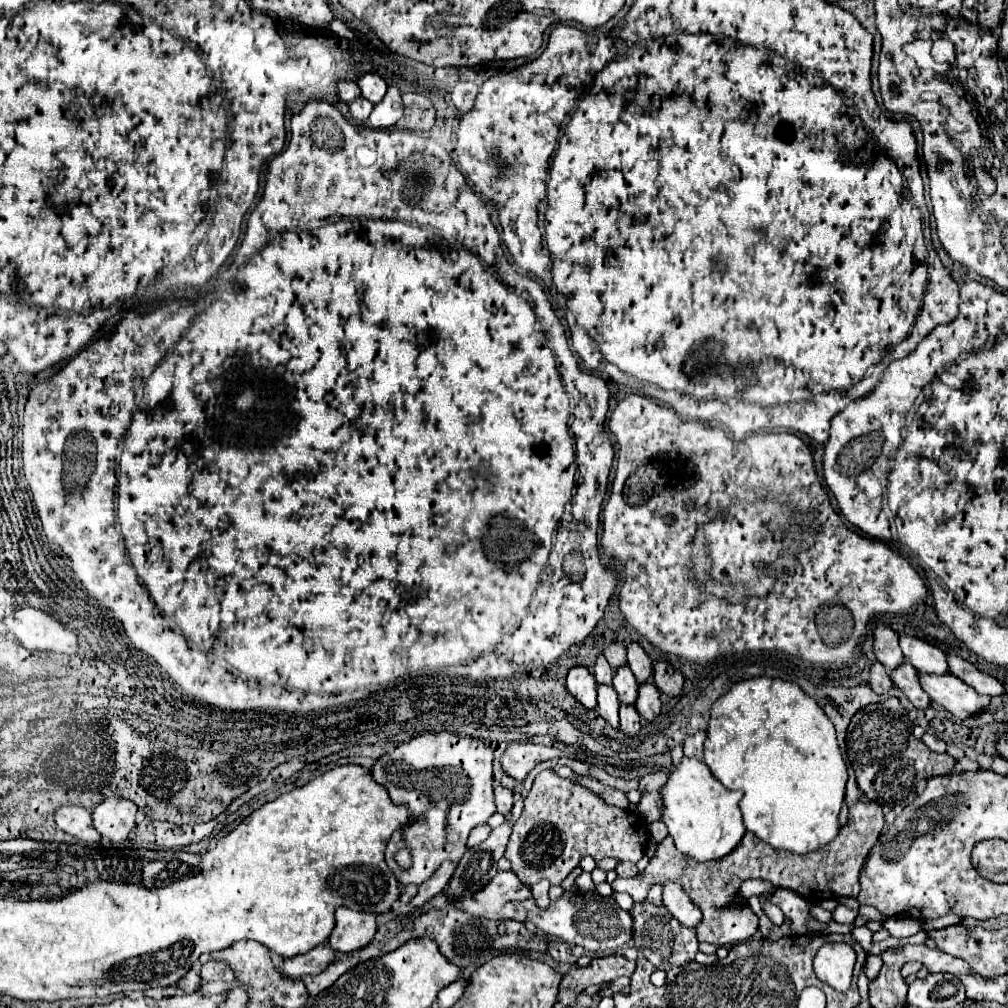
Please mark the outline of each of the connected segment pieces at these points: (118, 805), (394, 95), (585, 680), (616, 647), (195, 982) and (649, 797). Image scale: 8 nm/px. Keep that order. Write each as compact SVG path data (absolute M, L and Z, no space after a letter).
M110 798L92 812L94 828L112 842L126 842L136 828L136 804L124 798Z
M388 88L384 100L380 104L374 106L370 118L368 118L368 126L374 130L386 130L392 128L400 118L402 118L402 96L398 88Z
M576 666L568 672L568 678L566 678L566 688L568 692L586 708L586 710L594 710L596 708L596 690L598 690L598 684L594 680L594 676L590 674L590 670L582 668L582 666Z
M610 644L610 646L606 646L604 648L604 656L610 662L610 666L612 666L614 672L618 668L626 666L626 646L622 646L622 644Z
M190 970L180 982L178 986L184 990L184 992L196 992L200 988L200 972L196 970Z
M644 792L640 804L636 806L636 810L638 810L638 814L644 816L646 822L658 822L658 820L662 820L664 806L662 806L660 792Z

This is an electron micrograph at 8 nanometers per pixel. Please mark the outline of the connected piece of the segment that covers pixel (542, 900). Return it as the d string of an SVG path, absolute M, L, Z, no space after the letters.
M542 880L538 884L532 886L532 894L534 894L534 900L540 908L548 908L550 900L548 900L548 888L550 888L550 882L548 880Z

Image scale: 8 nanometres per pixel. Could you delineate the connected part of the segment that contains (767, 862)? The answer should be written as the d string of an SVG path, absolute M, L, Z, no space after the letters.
M858 802L854 808L850 808L850 820L846 826L840 828L836 840L832 840L826 848L820 848L818 852L810 854L794 854L786 850L776 850L768 842L758 840L752 832L746 832L742 842L736 846L732 854L720 860L710 860L710 862L696 862L694 858L680 854L674 848L674 842L670 836L666 836L650 860L648 868L642 872L642 876L632 876L632 878L616 878L612 882L614 892L628 892L634 902L642 902L647 897L648 891L654 884L666 884L674 882L680 884L682 890L700 906L704 920L696 928L698 940L700 942L710 942L716 946L726 946L726 944L738 944L746 942L754 936L758 930L758 916L748 908L748 910L736 910L728 908L740 888L740 884L748 878L762 878L768 882L774 882L776 886L788 888L798 892L810 902L826 900L826 898L842 898L850 896L856 898L860 892L858 884L858 874L862 870L862 864L872 850L872 846L878 842L882 828L884 828L884 810L878 802Z

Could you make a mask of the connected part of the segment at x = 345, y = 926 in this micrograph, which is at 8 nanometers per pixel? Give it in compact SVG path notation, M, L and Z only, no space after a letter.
M348 906L336 910L336 928L328 938L328 946L336 952L350 954L366 944L376 934L376 916L368 912L354 912Z

